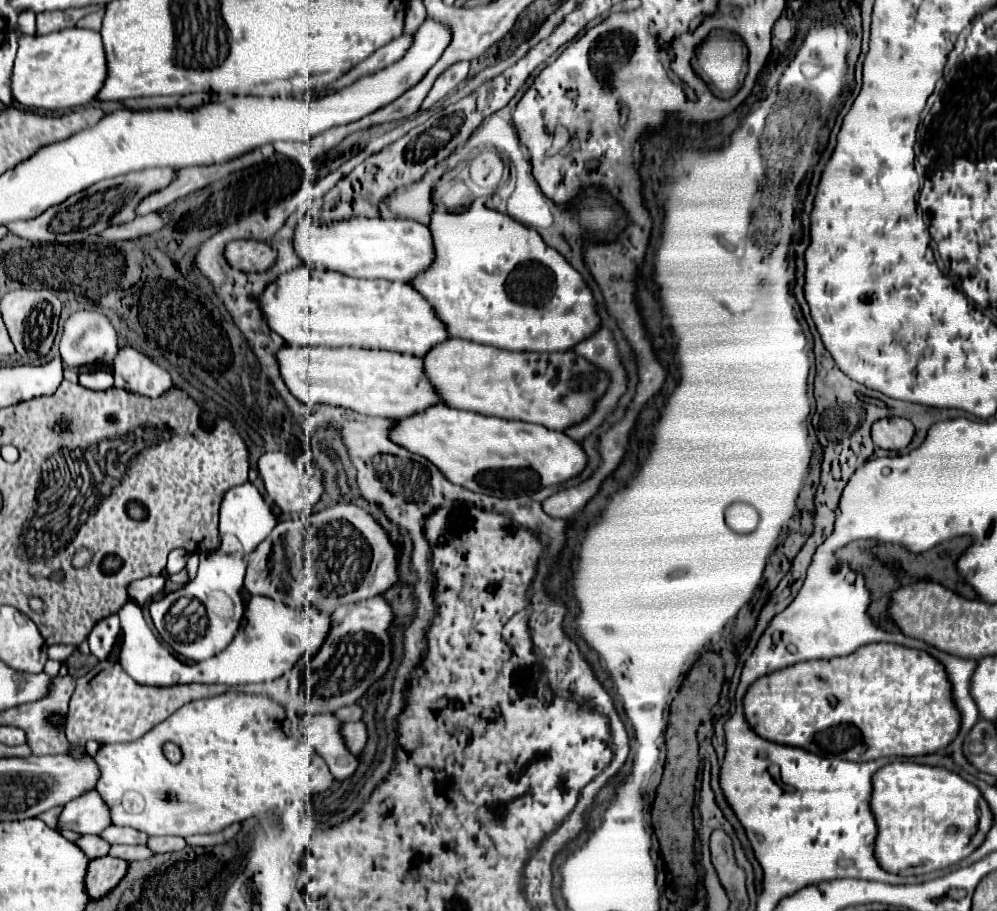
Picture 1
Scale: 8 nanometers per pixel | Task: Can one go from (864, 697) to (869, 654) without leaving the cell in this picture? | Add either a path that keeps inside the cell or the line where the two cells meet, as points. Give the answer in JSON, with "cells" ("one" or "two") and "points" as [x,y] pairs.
{"cells":"one","points":[[858,699],[855,679]]}

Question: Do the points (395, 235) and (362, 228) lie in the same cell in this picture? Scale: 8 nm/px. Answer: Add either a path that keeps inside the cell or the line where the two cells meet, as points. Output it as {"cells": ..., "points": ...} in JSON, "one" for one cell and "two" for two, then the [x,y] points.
{"cells":"one","points":[[378,231]]}

